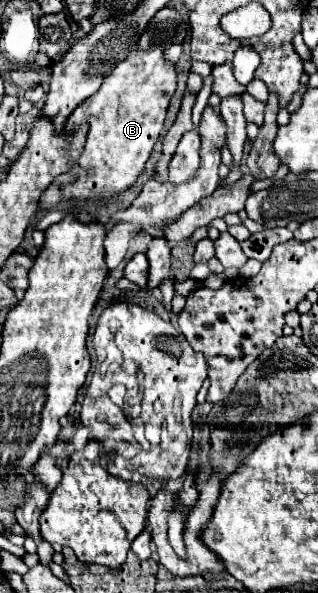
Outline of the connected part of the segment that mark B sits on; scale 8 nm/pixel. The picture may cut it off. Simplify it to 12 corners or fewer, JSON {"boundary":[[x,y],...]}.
{"boundary":[[162,47],[134,49],[66,121],[90,125],[62,197],[108,199],[144,171],[174,91]]}

